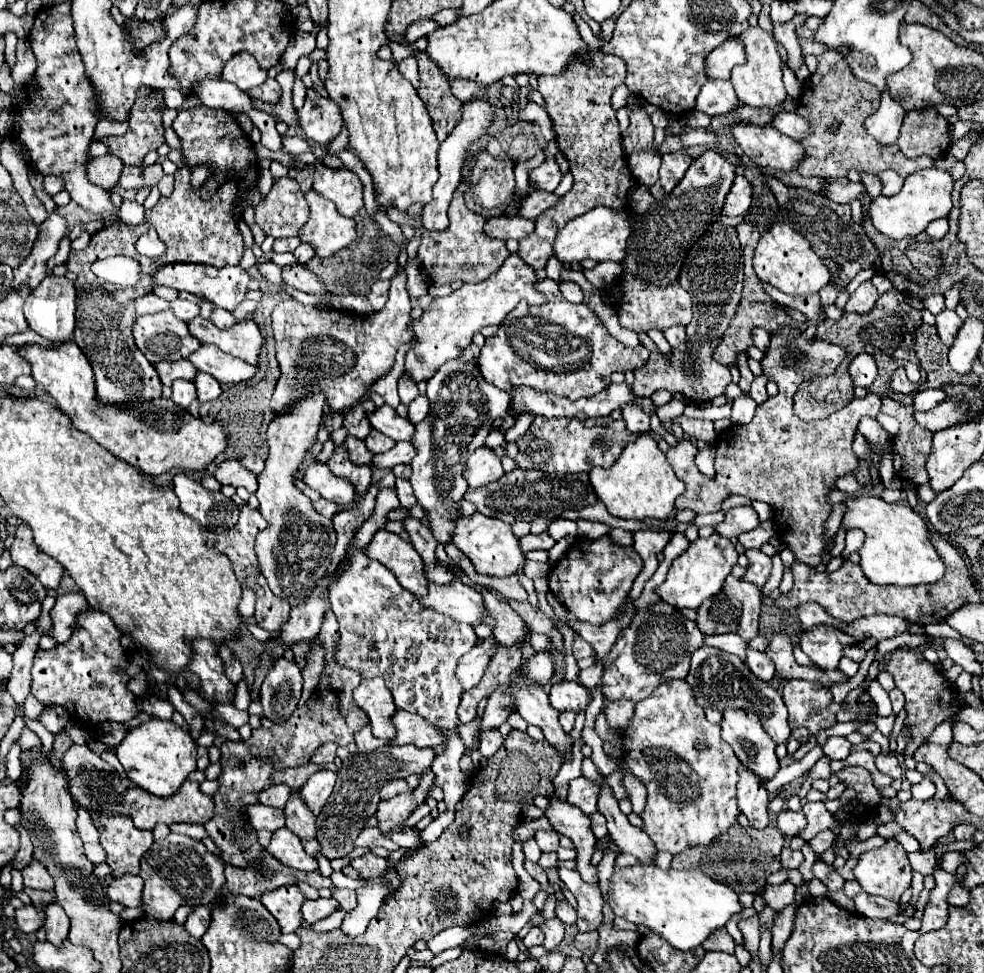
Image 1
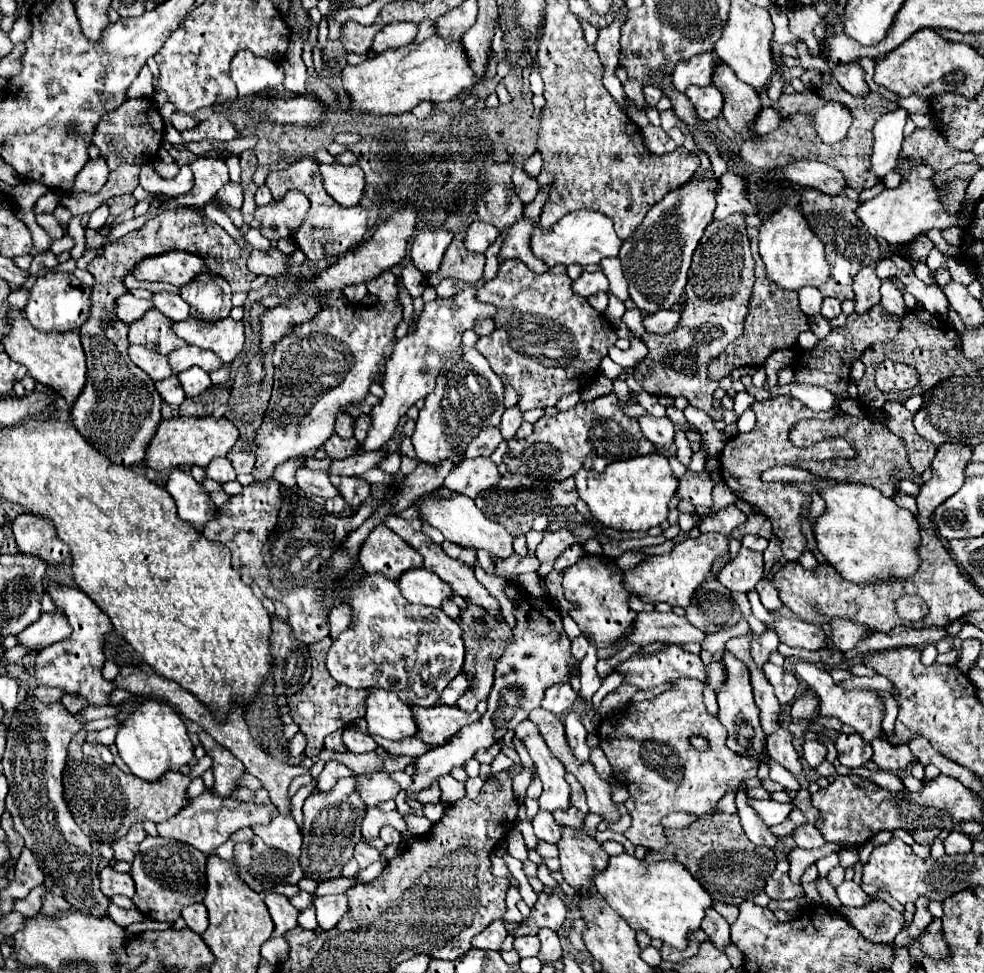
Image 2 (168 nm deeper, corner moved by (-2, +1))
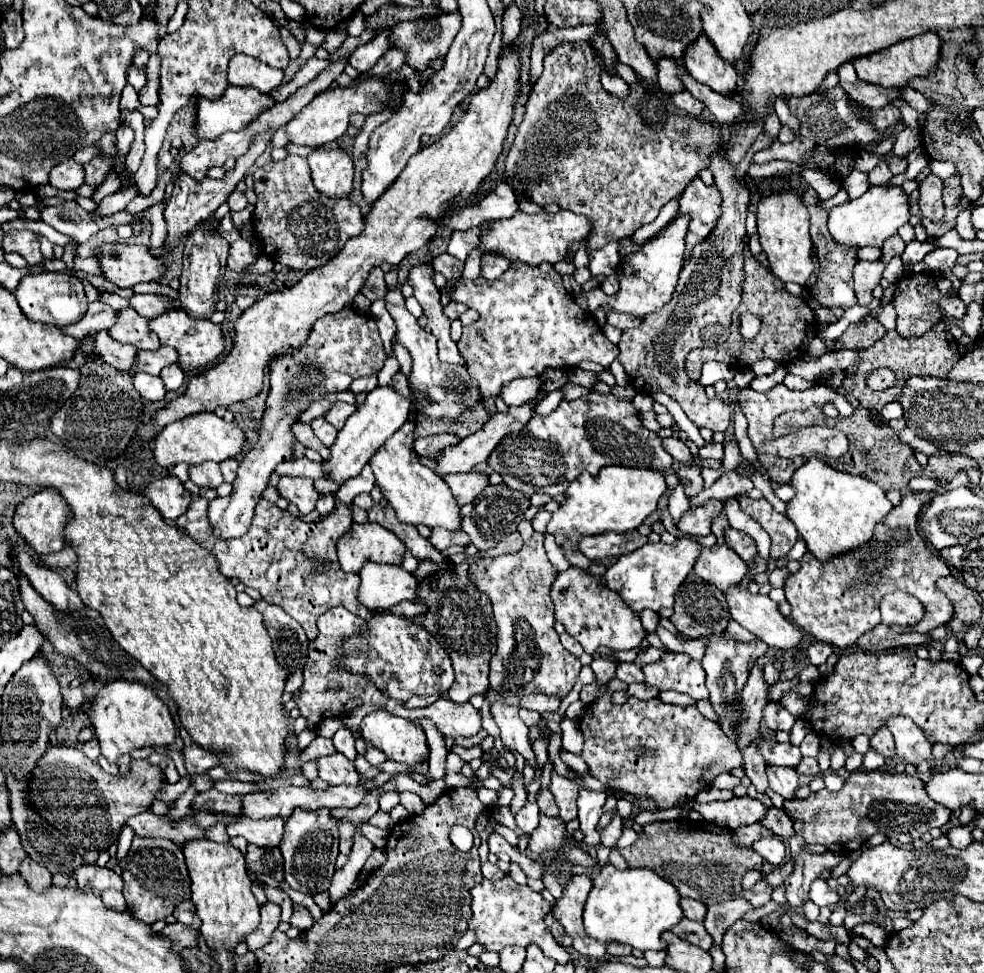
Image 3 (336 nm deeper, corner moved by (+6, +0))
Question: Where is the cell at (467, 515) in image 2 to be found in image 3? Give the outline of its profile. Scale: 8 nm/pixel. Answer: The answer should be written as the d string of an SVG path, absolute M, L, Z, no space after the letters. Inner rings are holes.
M406 421L370 459L376 483L382 487L388 503L394 507L400 521L410 525L446 527L450 531L460 529L460 507L452 497L448 485L430 467L424 467L414 453L414 423Z

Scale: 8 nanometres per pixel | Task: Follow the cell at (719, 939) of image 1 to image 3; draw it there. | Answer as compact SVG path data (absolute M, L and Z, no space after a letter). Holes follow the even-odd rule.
M682 897L680 899L680 907L684 909L684 915L692 921L704 921L704 915L706 915L706 905L696 901L696 899L688 899L688 897Z

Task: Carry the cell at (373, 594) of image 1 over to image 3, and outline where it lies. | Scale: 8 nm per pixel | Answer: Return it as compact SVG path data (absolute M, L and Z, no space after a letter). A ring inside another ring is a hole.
M378 611L366 625L366 631L354 635L344 643L346 667L354 673L370 675L376 687L396 699L408 701L412 695L444 695L452 681L454 669L448 653L438 641L420 625L406 617L396 617L386 611Z

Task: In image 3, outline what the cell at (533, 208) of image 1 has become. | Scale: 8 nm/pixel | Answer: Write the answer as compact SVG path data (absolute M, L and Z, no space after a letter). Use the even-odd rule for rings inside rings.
M486 253L486 255L482 257L482 271L480 271L480 275L482 275L484 279L488 279L488 281L494 281L494 279L498 279L508 267L510 267L510 261L508 261L506 257Z

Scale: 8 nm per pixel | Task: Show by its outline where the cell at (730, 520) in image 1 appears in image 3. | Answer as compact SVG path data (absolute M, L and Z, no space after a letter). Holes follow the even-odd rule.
M708 499L704 501L702 505L698 507L692 507L688 509L680 519L678 519L678 529L682 533L688 533L688 535L710 535L710 525L712 525L712 519L716 515L722 513L722 501L718 499Z

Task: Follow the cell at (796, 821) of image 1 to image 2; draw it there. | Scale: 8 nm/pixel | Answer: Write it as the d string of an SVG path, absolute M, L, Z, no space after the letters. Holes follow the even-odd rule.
M752 800L750 804L756 808L758 816L760 816L768 826L774 826L774 824L784 822L784 820L790 816L790 812L794 810L794 806L792 806L790 802L782 804L782 802L774 802L774 800Z

